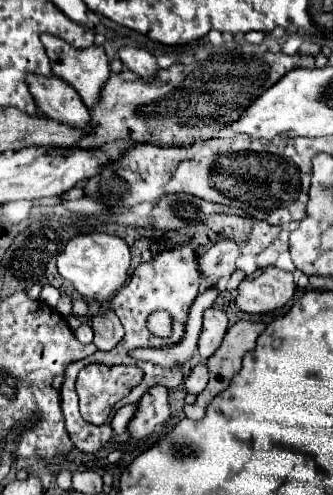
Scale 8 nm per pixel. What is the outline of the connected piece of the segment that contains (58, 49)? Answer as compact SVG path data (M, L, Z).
M41 34L41 42L45 46L45 52L49 56L51 62L51 70L55 76L59 76L61 80L65 80L69 86L73 86L77 90L77 94L81 96L81 100L85 102L87 108L93 108L99 100L99 92L103 88L103 84L107 82L111 70L109 70L109 60L105 56L103 46L89 46L89 48L75 48L71 44L67 44L65 40L53 36L53 34Z

